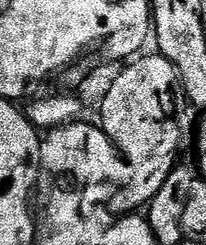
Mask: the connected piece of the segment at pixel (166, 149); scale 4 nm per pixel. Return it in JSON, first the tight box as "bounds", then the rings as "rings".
{"bounds":[98,54,182,214],"rings":[[[154,54],[145,60],[135,60],[113,78],[100,104],[98,119],[100,128],[115,144],[123,162],[136,168],[136,184],[132,184],[128,200],[116,200],[116,208],[125,208],[128,214],[143,209],[177,168],[172,165],[172,156],[176,156],[176,140],[180,140],[176,107],[182,103],[182,100],[172,100],[173,94],[181,91],[181,78],[167,57]]]}

